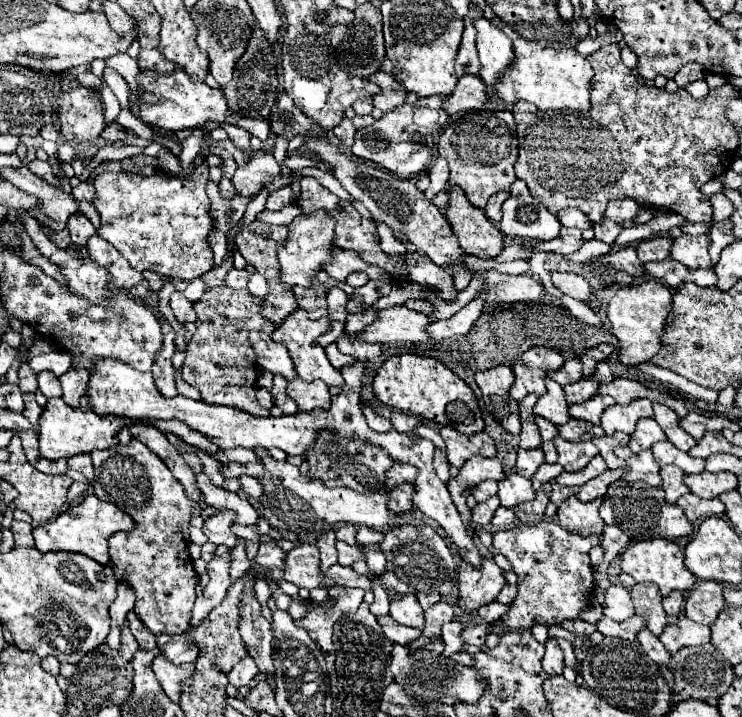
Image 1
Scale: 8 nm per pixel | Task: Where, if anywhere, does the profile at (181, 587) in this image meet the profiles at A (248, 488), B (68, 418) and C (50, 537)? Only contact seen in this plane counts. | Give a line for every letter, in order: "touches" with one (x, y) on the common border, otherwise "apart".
A: apart
B: touches (103, 448)
C: touches (120, 531)

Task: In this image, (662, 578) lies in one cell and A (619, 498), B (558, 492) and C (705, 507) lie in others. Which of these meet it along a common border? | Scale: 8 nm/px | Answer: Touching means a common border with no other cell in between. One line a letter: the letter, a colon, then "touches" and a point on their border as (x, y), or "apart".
A: touches (656, 538)
B: apart
C: apart

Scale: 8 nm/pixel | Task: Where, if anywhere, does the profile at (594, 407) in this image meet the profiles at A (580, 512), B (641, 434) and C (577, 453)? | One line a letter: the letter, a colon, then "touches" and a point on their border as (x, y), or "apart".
A: apart
B: apart
C: apart

